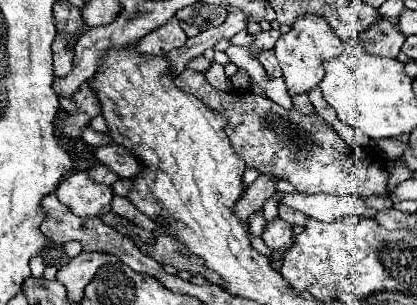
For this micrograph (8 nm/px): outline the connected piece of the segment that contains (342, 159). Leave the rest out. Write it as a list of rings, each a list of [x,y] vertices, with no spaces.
[[[185,70],[177,86],[185,92],[195,94],[211,110],[217,110],[229,120],[227,134],[233,150],[245,160],[247,168],[255,168],[261,174],[273,174],[281,180],[291,182],[299,192],[307,194],[332,194],[335,196],[373,196],[387,194],[387,175],[382,160],[372,157],[370,164],[364,164],[353,156],[351,146],[339,138],[339,134],[325,124],[325,120],[315,116],[303,116],[295,108],[289,112],[269,98],[243,92],[231,94],[209,86],[209,82],[193,70]]]

